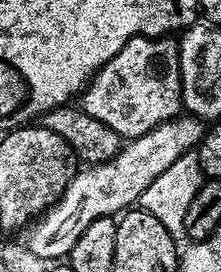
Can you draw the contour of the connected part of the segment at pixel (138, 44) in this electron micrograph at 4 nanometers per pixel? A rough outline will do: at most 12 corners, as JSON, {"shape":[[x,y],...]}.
{"shape":[[132,38],[82,109],[131,140],[182,110],[180,47]]}

